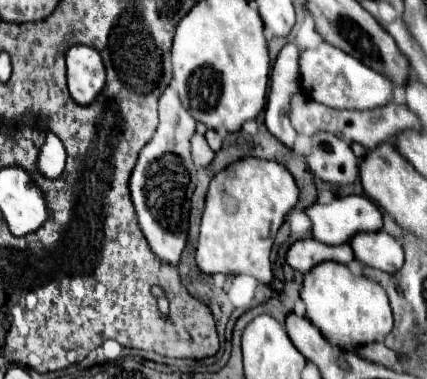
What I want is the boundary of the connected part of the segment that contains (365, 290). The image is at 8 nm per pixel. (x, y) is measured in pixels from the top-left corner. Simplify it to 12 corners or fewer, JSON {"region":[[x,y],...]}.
{"region":[[326,260],[306,272],[308,320],[340,348],[392,330],[386,290]]}

